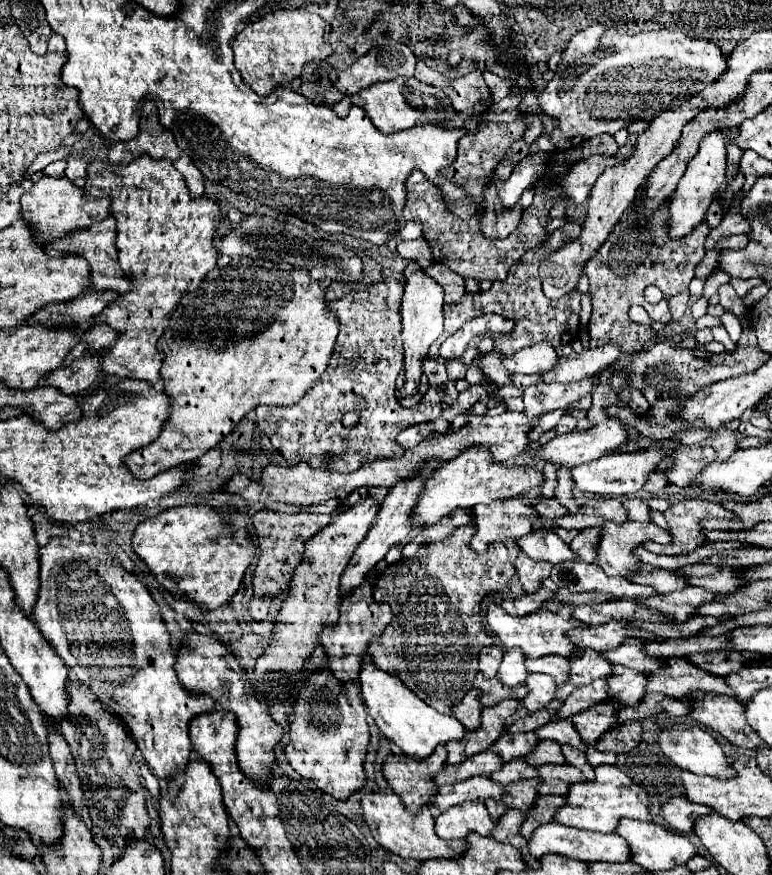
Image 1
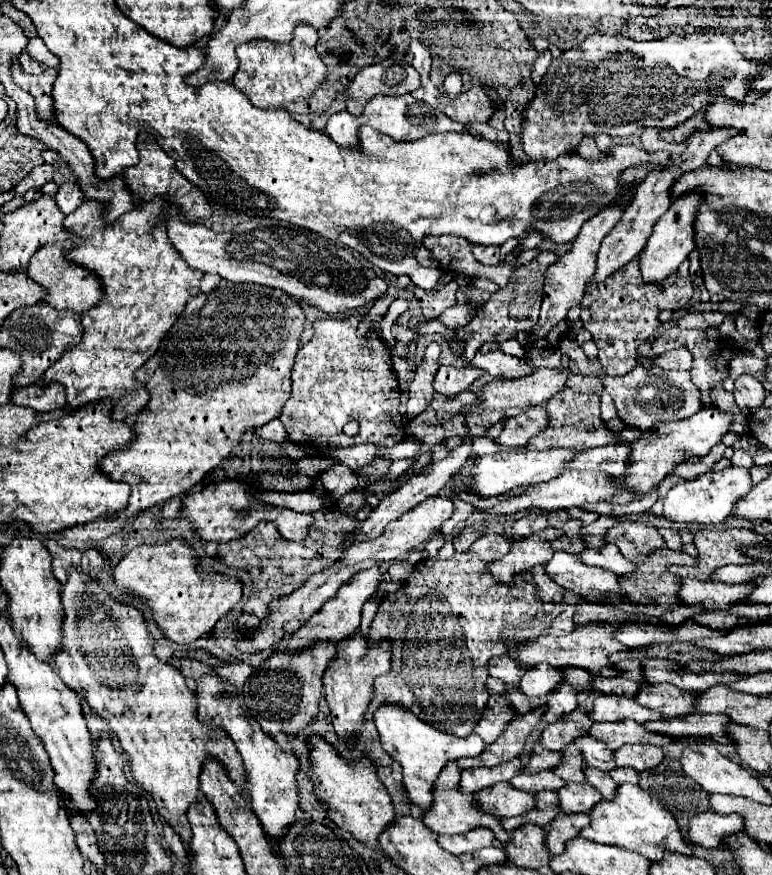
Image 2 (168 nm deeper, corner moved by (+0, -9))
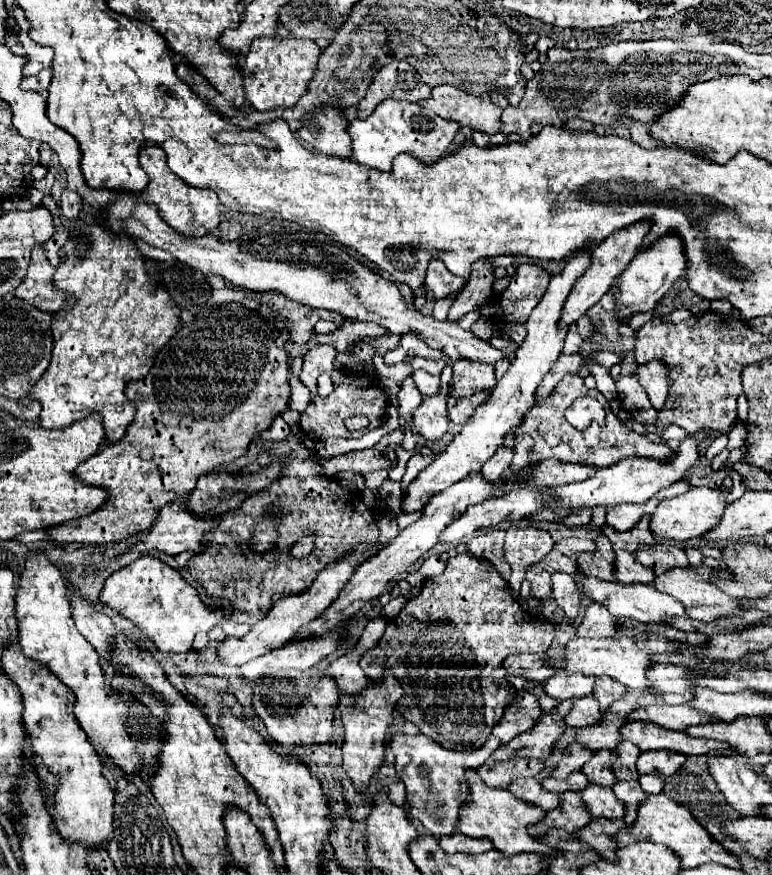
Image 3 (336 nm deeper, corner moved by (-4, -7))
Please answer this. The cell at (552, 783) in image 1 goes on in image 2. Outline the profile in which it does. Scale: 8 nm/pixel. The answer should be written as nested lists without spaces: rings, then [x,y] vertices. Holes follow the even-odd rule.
[[[567,782],[565,788],[559,790],[561,812],[589,812],[601,798],[597,788],[591,788],[587,782]]]

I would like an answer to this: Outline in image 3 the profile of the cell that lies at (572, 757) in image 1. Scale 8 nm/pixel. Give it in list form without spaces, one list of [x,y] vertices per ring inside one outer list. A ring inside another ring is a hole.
[[[637,780],[631,782],[617,782],[613,786],[613,792],[617,794],[617,798],[621,798],[627,806],[627,814],[625,814],[625,824],[633,824],[637,818],[637,806],[647,798],[647,794],[641,790]]]

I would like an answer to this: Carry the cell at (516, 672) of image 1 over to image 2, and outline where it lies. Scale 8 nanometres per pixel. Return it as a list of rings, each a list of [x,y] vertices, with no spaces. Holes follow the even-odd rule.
[[[537,664],[533,668],[525,668],[517,690],[525,696],[545,696],[561,684],[561,676],[547,664]]]

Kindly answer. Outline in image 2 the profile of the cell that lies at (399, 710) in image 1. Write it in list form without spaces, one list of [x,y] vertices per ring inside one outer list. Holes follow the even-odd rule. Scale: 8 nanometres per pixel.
[[[387,702],[381,704],[375,710],[373,720],[375,720],[377,732],[379,732],[383,750],[389,752],[389,756],[393,760],[397,760],[403,768],[403,786],[407,788],[409,800],[413,804],[417,804],[421,810],[427,810],[431,806],[433,780],[437,778],[437,774],[441,772],[445,762],[457,760],[463,756],[479,756],[485,748],[483,740],[477,734],[471,734],[467,738],[457,738],[453,734],[439,732],[431,724],[419,720],[413,712],[409,712],[409,708],[405,708],[401,704],[387,704]]]

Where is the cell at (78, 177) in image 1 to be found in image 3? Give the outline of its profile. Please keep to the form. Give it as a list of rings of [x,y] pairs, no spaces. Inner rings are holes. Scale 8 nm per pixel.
[[[65,190],[61,194],[61,200],[59,200],[59,208],[61,208],[61,214],[65,218],[75,218],[79,212],[81,212],[81,198],[77,192],[73,190]]]

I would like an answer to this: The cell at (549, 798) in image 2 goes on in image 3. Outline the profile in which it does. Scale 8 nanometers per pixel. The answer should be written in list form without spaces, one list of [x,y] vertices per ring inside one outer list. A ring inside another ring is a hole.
[[[565,792],[561,798],[563,798],[563,804],[559,808],[549,810],[543,822],[529,826],[531,836],[545,836],[547,830],[551,830],[551,828],[563,828],[567,832],[581,830],[581,826],[585,826],[585,822],[589,822],[593,818],[587,812],[585,802],[581,800],[581,796],[577,792]]]

